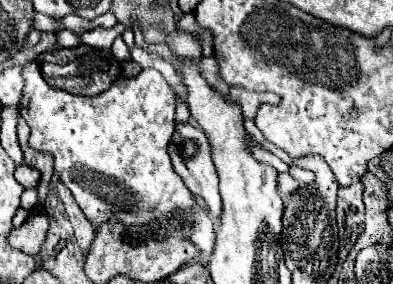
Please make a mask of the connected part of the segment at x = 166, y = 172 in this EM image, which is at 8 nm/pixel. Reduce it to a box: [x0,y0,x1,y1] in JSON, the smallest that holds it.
[18,60,216,264]

